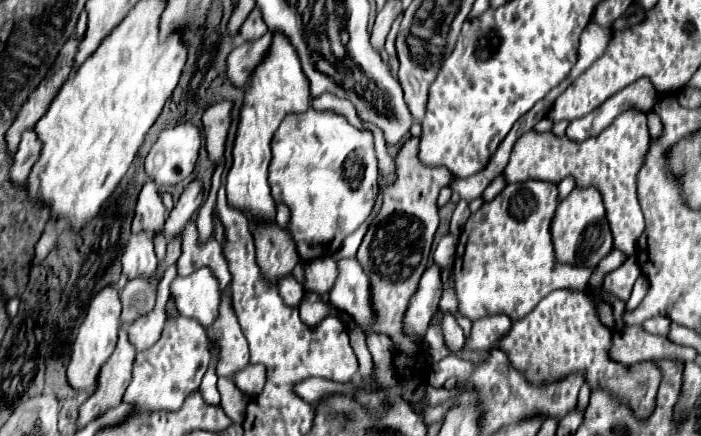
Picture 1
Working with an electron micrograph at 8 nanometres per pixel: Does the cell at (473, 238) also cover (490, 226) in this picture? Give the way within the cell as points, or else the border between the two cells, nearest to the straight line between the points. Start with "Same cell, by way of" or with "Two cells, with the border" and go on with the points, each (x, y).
Same cell, by way of (479, 228)

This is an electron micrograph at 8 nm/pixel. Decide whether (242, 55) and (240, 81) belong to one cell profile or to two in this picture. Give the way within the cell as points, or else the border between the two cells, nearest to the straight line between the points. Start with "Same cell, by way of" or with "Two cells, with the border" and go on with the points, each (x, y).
Same cell, by way of (234, 67)

